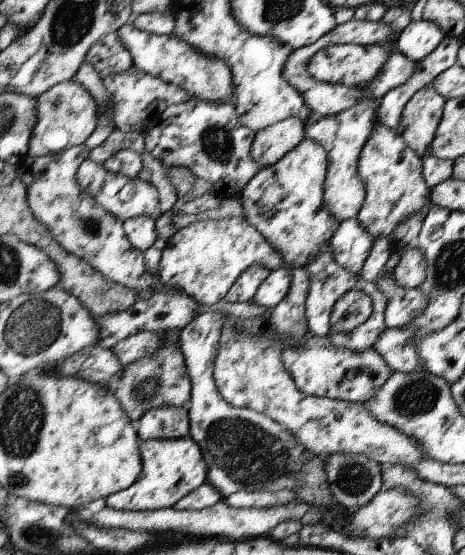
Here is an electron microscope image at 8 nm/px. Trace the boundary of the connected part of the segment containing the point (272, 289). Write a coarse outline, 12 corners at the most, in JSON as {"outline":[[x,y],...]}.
{"outline":[[284,267],[262,281],[249,303],[272,310],[286,297],[292,277]]}

